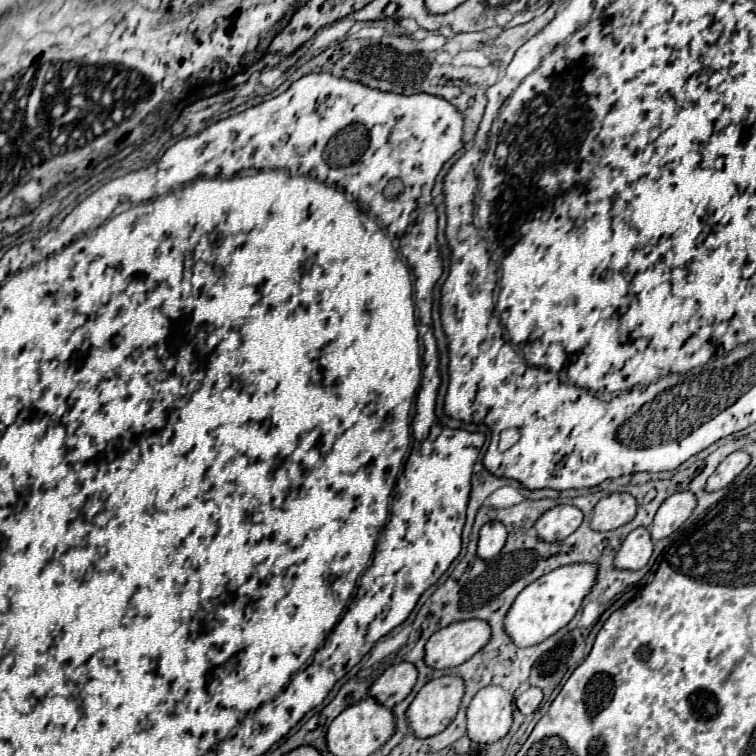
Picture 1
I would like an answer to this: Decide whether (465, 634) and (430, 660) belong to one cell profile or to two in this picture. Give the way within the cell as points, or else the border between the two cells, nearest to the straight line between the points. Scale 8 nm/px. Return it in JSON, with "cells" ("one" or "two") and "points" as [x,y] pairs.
{"cells":"one","points":[[430,657]]}

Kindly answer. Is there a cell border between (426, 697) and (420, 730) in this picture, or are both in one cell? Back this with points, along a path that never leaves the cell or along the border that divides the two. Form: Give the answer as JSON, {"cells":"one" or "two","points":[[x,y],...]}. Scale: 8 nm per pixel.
{"cells":"one","points":[[420,713]]}

